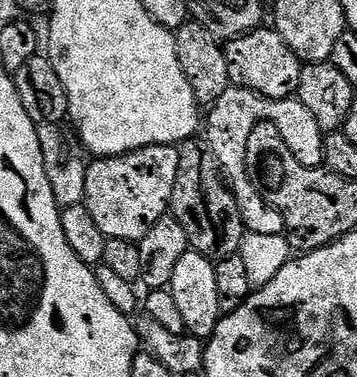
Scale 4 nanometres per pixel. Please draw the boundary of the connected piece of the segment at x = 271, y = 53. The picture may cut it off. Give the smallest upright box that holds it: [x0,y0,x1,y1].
[224,26,302,96]

